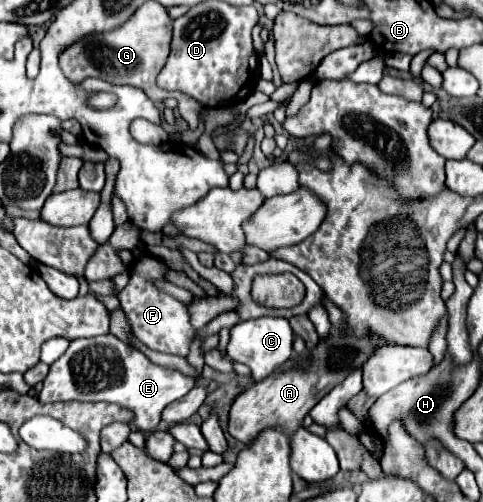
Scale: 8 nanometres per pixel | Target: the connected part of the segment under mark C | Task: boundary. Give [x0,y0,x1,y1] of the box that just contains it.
[226,317,294,381]

